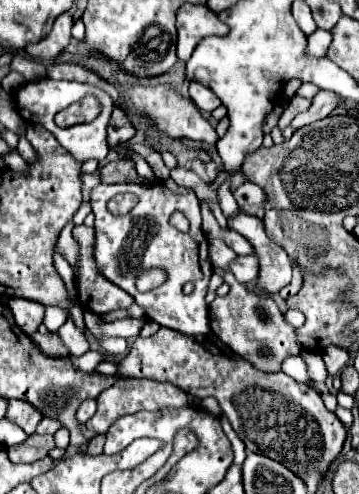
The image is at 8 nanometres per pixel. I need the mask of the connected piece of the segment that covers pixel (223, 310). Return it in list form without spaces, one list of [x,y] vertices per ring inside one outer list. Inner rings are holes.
[[[210,239],[210,261],[214,269],[224,271],[224,281],[230,285],[228,295],[216,297],[210,303],[210,327],[212,333],[228,345],[236,355],[240,355],[244,361],[248,361],[252,367],[260,371],[280,371],[280,365],[286,357],[300,353],[300,343],[296,339],[296,329],[284,319],[274,299],[264,295],[262,291],[246,289],[244,283],[240,283],[230,271],[230,263],[236,259],[236,253],[222,241],[222,239]]]

